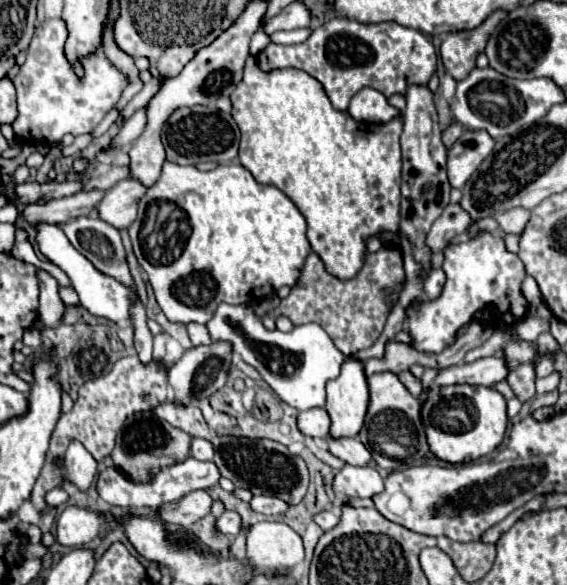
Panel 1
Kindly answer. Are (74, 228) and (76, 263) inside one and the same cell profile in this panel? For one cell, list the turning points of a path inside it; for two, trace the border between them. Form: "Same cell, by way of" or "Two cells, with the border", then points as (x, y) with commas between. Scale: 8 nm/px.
Two cells, with the border (61, 224), (65, 235), (73, 244), (73, 247), (85, 255), (99, 271), (115, 277), (115, 279), (118, 279), (125, 285), (134, 286)

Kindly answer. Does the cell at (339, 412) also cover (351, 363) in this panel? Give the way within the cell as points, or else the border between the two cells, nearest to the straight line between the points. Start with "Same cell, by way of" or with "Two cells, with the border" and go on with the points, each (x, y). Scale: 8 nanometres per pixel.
Same cell, by way of (349, 388)

